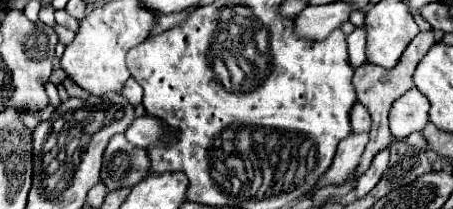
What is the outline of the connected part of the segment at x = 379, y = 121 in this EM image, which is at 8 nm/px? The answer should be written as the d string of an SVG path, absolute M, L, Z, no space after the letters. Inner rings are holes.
M433 31L419 33L419 35L407 45L407 49L403 51L403 55L401 55L401 59L399 59L399 63L397 63L395 67L385 69L385 67L377 67L377 65L371 65L371 63L363 63L361 67L355 69L353 83L355 83L355 89L357 89L357 99L359 99L359 103L363 103L363 105L369 109L371 119L373 119L373 127L371 127L371 131L369 131L369 143L367 143L363 155L361 155L361 161L359 161L357 169L351 173L353 177L361 175L361 173L369 167L371 159L375 157L375 153L381 151L381 149L385 149L385 147L391 143L391 133L389 133L389 125L387 125L389 107L391 107L391 103L393 103L397 97L401 97L405 91L409 91L409 89L413 87L413 71L415 71L419 59L427 53L427 49L429 49L431 45L435 45Z

